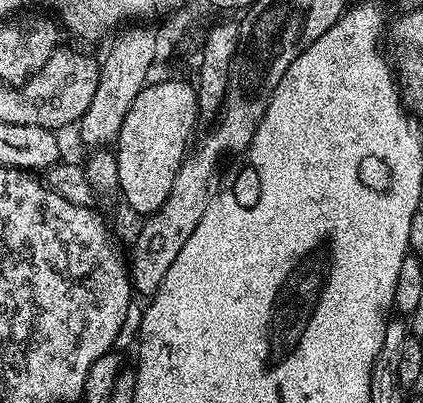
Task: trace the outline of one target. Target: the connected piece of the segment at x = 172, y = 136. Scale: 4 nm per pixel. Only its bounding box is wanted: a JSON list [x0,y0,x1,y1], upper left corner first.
[115,79,199,217]

